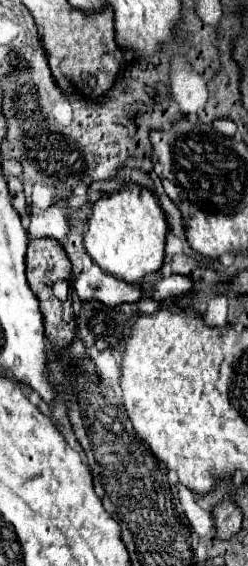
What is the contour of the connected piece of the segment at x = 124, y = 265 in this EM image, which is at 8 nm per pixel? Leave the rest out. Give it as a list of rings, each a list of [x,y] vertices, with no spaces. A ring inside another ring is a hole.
[[[125,184],[117,192],[105,194],[93,204],[87,230],[83,232],[83,242],[85,250],[103,272],[109,272],[111,276],[117,276],[125,282],[139,284],[147,274],[157,274],[163,266],[165,234],[165,214],[149,188],[139,184]]]

